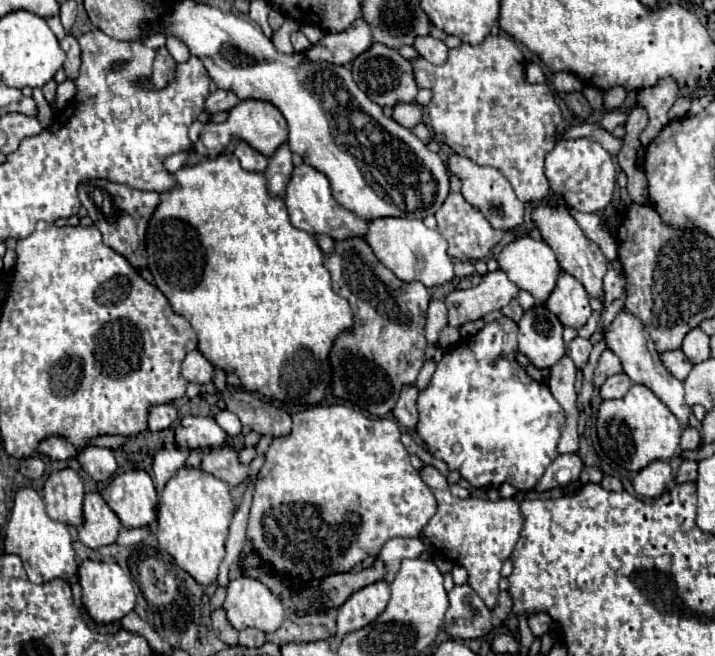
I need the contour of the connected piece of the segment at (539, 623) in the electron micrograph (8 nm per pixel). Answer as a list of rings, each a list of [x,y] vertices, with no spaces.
[[[536,613],[536,615],[530,615],[530,629],[536,637],[544,635],[548,629],[550,629],[550,623],[552,619],[546,615],[546,613]]]

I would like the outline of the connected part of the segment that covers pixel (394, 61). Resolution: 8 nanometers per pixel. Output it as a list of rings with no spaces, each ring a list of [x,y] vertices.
[[[372,43],[370,49],[366,49],[352,61],[352,75],[356,85],[380,107],[384,105],[394,107],[396,103],[412,103],[418,93],[412,63],[404,59],[396,49],[390,49],[382,43]]]

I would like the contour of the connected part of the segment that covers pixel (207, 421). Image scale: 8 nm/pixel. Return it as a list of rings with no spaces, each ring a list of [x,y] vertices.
[[[184,417],[176,425],[176,443],[182,449],[214,449],[226,445],[230,435],[214,417]]]

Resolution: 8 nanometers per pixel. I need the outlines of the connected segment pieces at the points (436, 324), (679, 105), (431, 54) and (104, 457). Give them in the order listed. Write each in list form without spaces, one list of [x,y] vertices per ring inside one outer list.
[[[432,299],[430,307],[428,307],[428,313],[426,313],[426,339],[438,347],[440,345],[438,343],[440,331],[446,325],[448,325],[448,321],[446,321],[446,305],[440,299]]]
[[[679,97],[668,112],[669,120],[672,121],[674,119],[681,118],[686,115],[691,103],[691,98]]]
[[[416,37],[416,41],[414,41],[414,47],[418,49],[418,53],[426,59],[426,61],[430,61],[430,63],[434,63],[434,65],[442,65],[444,61],[446,61],[446,57],[448,57],[448,47],[444,45],[444,41],[440,41],[440,39],[434,39],[434,37]]]
[[[88,445],[84,449],[78,451],[76,455],[80,467],[94,479],[94,481],[108,481],[118,465],[114,459],[114,453],[106,447],[96,447],[96,445]]]

